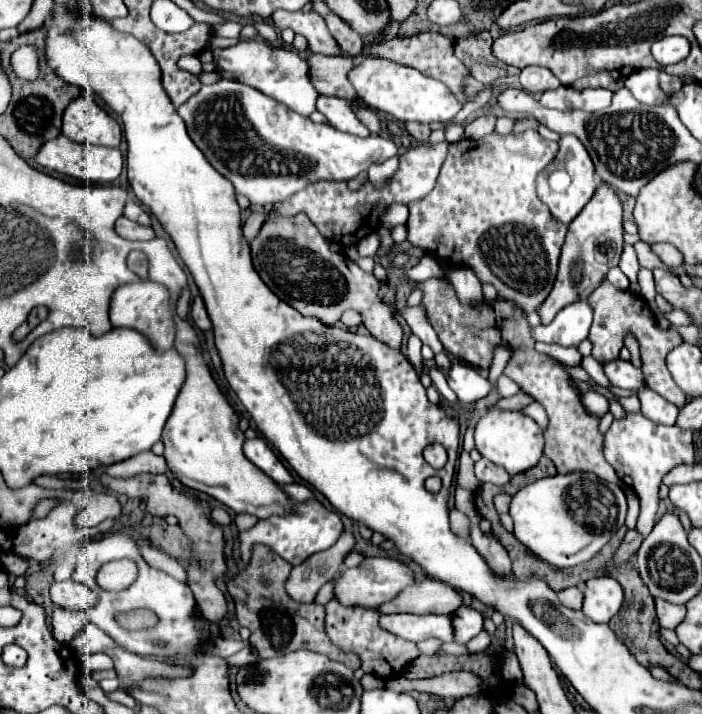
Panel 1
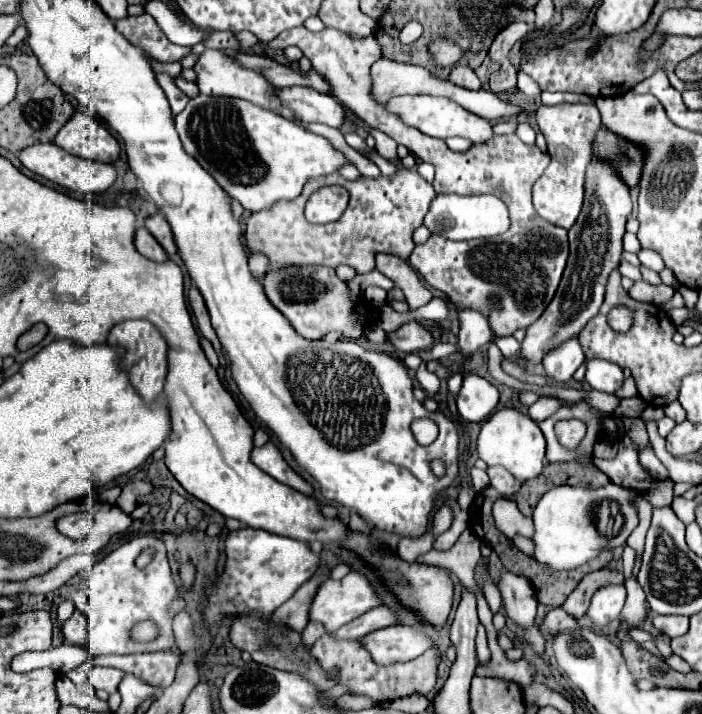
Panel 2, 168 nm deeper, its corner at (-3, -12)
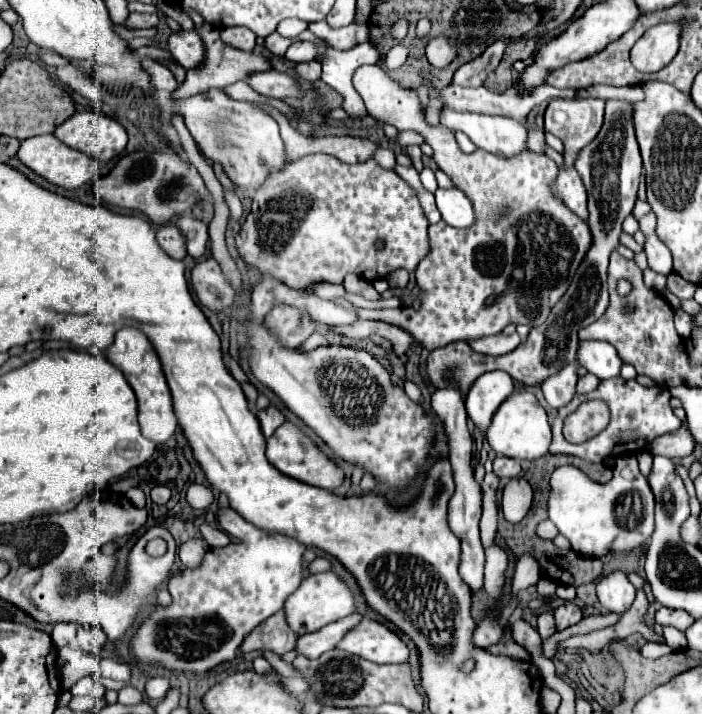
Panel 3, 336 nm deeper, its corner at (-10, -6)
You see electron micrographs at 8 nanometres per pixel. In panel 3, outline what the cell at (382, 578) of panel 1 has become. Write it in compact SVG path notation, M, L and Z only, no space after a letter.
M322 572L322 574L312 574L306 576L302 580L302 584L294 590L294 594L290 594L284 602L284 612L286 612L286 622L290 626L292 632L296 632L298 636L306 634L306 632L316 632L324 626L328 626L330 622L336 622L348 614L354 612L354 598L350 588L338 580L338 576L334 576L334 572Z

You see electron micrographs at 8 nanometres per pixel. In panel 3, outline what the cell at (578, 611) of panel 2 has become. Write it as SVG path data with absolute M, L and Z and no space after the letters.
M564 602L562 606L556 608L554 620L556 620L556 630L564 630L564 628L582 620L582 610L580 608L568 608L568 602Z

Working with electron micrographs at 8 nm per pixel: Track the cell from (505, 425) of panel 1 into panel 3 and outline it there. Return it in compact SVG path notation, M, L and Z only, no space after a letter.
M522 390L506 398L506 402L502 402L502 406L496 410L492 418L490 428L486 430L486 438L496 454L504 454L516 460L534 460L548 452L552 432L546 418L546 410L540 406L532 392Z

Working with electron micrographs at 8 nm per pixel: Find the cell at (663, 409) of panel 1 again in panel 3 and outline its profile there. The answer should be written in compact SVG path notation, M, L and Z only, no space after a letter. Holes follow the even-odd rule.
M608 378L604 380L598 390L594 392L588 392L588 394L578 394L570 406L564 406L562 410L558 410L556 418L554 418L554 426L552 426L552 444L550 444L550 452L554 454L570 454L570 456L578 456L586 462L604 462L604 458L610 458L610 456L622 456L622 454L628 454L628 452L638 452L642 450L646 444L650 444L656 436L662 436L662 434L668 434L668 432L674 432L682 426L682 420L674 416L672 408L670 408L671 394L668 389L664 389L659 386L643 387L635 379L622 380L622 378ZM584 400L606 400L608 406L610 406L610 412L612 412L612 420L610 424L600 432L596 434L594 438L590 438L588 442L584 444L570 444L564 440L562 436L562 426L564 426L564 420L570 412L574 412Z

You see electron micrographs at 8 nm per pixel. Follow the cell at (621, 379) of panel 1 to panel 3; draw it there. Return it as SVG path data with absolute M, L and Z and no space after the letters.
M580 340L578 346L578 362L584 366L590 374L596 374L598 378L614 378L618 376L622 362L608 342L602 340Z

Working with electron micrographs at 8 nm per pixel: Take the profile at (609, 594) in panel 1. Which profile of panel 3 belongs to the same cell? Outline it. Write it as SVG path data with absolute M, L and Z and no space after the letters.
M616 570L616 572L610 572L608 576L600 578L600 582L596 584L596 594L598 594L600 604L608 612L622 614L632 606L632 602L636 598L636 588L628 580L626 572Z

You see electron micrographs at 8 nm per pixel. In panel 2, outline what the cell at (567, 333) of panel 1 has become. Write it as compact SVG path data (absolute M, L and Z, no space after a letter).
M569 338L567 342L545 352L543 368L549 378L553 378L559 384L565 384L567 380L571 380L571 376L575 374L575 370L581 366L583 360L585 354L579 338Z

